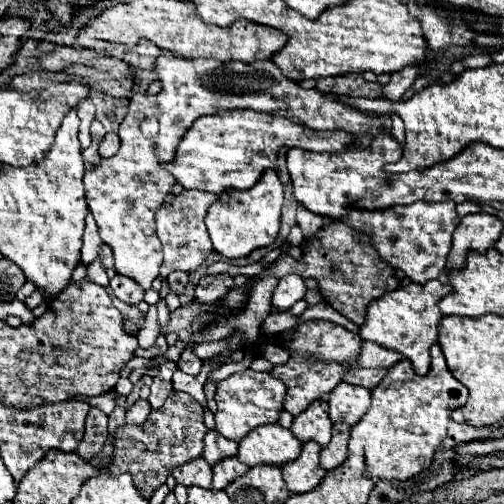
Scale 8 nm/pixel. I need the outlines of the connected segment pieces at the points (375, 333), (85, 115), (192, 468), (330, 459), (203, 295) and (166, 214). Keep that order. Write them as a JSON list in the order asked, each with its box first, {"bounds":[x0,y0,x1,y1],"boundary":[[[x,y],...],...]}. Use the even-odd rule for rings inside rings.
[{"bounds":[360,279,454,375],"boundary":[[[438,279],[424,285],[410,283],[408,287],[390,291],[386,297],[380,297],[368,305],[366,323],[360,327],[360,337],[364,341],[374,341],[382,347],[402,353],[406,359],[410,359],[418,375],[426,375],[430,369],[430,347],[438,343],[438,325],[444,317],[438,309],[438,301],[452,291],[454,289],[450,283],[440,283]]]},{"bounds":[78,99,96,149],"boundary":[[[92,99],[80,101],[78,117],[80,117],[80,145],[82,145],[82,149],[86,149],[92,143],[92,139],[90,139],[90,121],[94,119],[94,113],[96,113],[96,107],[94,107]]]},{"bounds":[172,457,212,489],"boundary":[[[200,457],[198,461],[190,461],[186,465],[180,465],[178,469],[174,469],[172,477],[176,479],[176,483],[184,485],[184,487],[202,487],[202,489],[212,489],[212,467],[206,465],[206,461]]]},{"bounds":[320,427,348,471],"boundary":[[[336,427],[332,431],[330,445],[326,449],[322,449],[322,453],[320,453],[320,465],[322,465],[324,471],[332,471],[332,469],[340,467],[346,461],[346,457],[348,457],[346,445],[348,445],[348,429],[340,431]]]},{"bounds":[196,275,234,303],"boundary":[[[208,275],[206,279],[200,279],[196,285],[196,301],[198,303],[216,303],[224,299],[224,295],[234,289],[234,279],[230,275]]]},{"bounds":[156,191,218,281],"boundary":[[[182,191],[180,195],[176,195],[170,203],[164,203],[158,211],[156,211],[156,227],[158,227],[158,239],[162,241],[164,247],[164,263],[160,267],[160,279],[164,281],[172,271],[196,271],[206,257],[212,251],[212,241],[206,233],[206,225],[204,225],[204,217],[206,211],[212,203],[218,201],[218,195],[214,193],[206,193],[206,191]]]}]

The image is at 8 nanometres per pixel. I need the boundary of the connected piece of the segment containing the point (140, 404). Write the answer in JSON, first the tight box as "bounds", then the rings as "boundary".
{"bounds":[126,401,150,425],"boundary":[[[136,401],[128,411],[126,411],[126,423],[128,425],[142,425],[150,415],[150,405],[148,401]]]}

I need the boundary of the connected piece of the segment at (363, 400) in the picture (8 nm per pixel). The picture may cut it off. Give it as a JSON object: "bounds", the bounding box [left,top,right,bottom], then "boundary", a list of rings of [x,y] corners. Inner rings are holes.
{"bounds":[330,385,370,425],"boundary":[[[338,385],[330,393],[330,419],[332,423],[356,425],[370,407],[370,391],[356,385]]]}

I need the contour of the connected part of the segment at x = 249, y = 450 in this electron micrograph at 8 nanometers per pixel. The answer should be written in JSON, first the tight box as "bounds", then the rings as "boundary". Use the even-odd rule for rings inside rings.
{"bounds":[238,425,302,467],"boundary":[[[262,425],[240,441],[238,461],[256,467],[256,465],[286,465],[298,459],[302,443],[292,435],[292,431],[282,425]]]}

